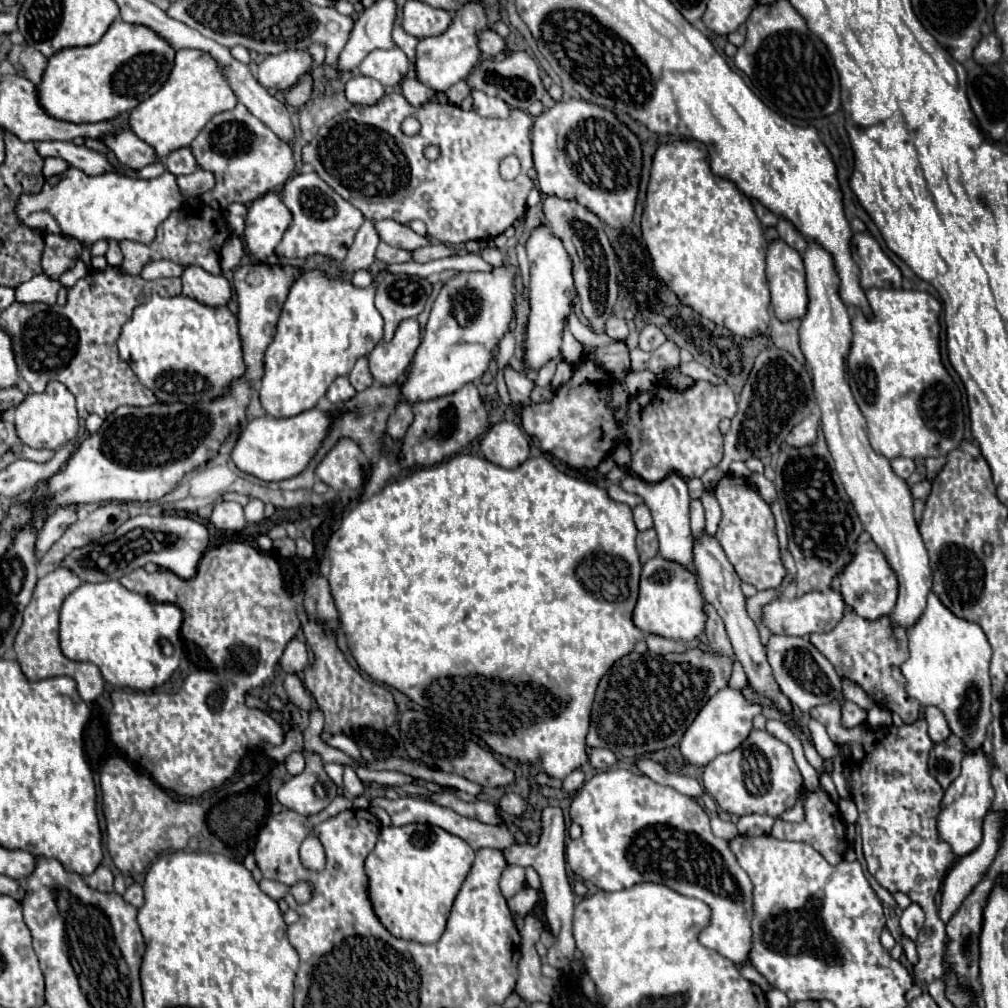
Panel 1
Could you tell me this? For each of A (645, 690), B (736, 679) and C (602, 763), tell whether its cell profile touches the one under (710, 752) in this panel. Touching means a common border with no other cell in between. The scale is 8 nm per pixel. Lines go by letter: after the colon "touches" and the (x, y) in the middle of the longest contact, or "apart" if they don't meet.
A: touches (699, 711)
B: touches (733, 687)
C: apart

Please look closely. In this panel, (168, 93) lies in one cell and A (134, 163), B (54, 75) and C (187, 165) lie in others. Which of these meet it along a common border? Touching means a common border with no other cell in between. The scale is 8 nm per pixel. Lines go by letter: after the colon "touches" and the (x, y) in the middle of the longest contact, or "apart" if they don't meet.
A: touches (144, 142)
B: touches (158, 88)
C: touches (176, 149)

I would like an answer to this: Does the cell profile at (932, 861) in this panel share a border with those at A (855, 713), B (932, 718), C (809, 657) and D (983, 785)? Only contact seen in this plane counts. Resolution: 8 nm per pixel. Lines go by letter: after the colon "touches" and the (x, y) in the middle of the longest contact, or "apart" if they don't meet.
A: touches (841, 718)
B: touches (927, 731)
C: touches (825, 702)
D: touches (938, 832)

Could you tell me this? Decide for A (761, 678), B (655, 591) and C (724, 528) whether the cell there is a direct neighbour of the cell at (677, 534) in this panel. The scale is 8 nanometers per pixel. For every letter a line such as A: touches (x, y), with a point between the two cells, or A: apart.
A: touches (691, 552)
B: touches (674, 561)
C: apart

